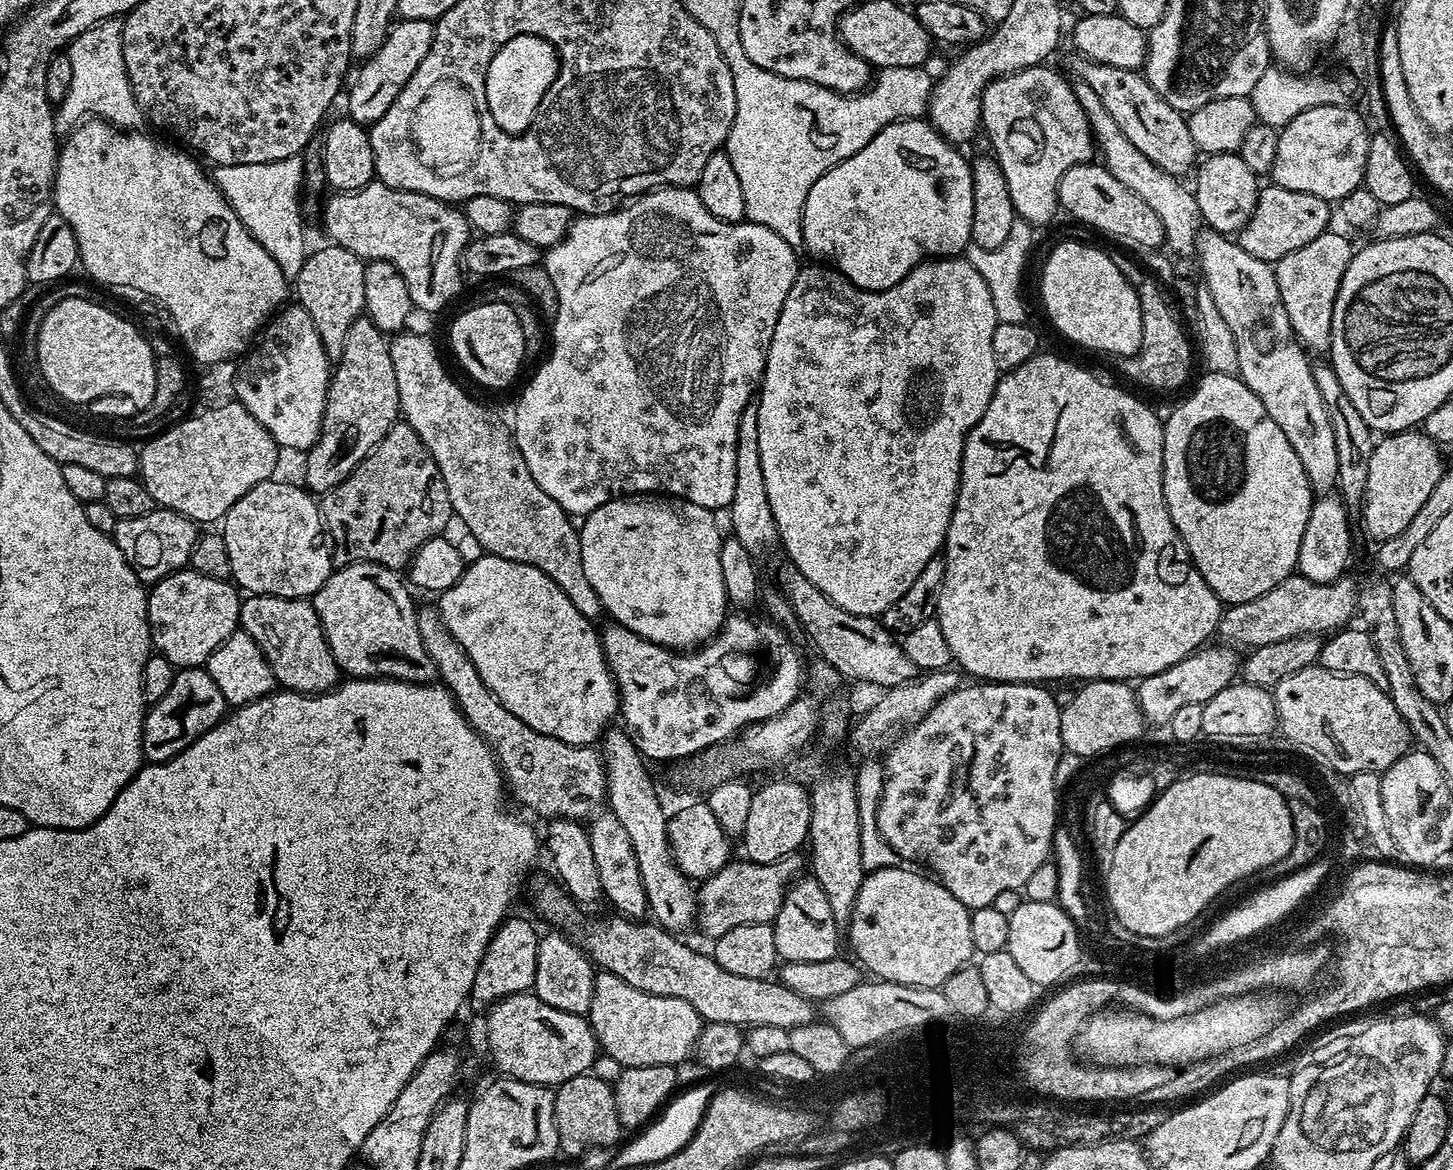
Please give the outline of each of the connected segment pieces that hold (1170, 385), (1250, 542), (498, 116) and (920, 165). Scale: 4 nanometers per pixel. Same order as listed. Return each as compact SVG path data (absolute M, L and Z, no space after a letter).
M1145 278L1141 284L1135 285L1136 293L1140 299L1140 309L1142 310L1142 346L1132 356L1123 357L1119 361L1120 372L1124 376L1129 376L1136 384L1145 384L1148 388L1153 388L1156 392L1172 392L1175 388L1180 388L1188 380L1188 375L1192 372L1192 352L1194 356L1194 344L1188 341L1185 325L1181 317L1168 305L1165 289L1161 287L1155 279Z
M1227 372L1204 374L1204 377L1197 382L1192 396L1186 397L1184 404L1178 405L1169 414L1168 420L1166 416L1163 426L1164 505L1170 510L1170 518L1190 554L1193 566L1202 574L1206 586L1210 586L1210 590L1214 590L1216 597L1228 606L1256 600L1262 594L1266 594L1266 590L1274 590L1274 586L1278 586L1278 582L1282 582L1287 576L1296 572L1298 546L1302 546L1302 530L1306 530L1306 522L1310 518L1314 499L1312 487L1306 478L1306 470L1302 470L1302 462L1298 462L1298 454L1294 454L1286 434L1282 434L1282 429L1276 425L1274 418L1270 418L1270 414L1266 414L1266 406L1262 406L1262 402L1258 402L1258 394L1254 394L1254 390L1246 388L1240 381L1239 375Z
M518 35L506 41L492 58L485 76L485 96L490 114L500 129L520 135L529 128L545 91L553 84L559 56L552 44L536 35Z
M927 119L899 120L890 126L886 126L858 154L838 162L814 186L810 186L810 194L806 194L806 206L802 214L802 238L803 247L809 248L816 256L825 256L825 261L831 262L836 271L842 273L854 286L858 286L867 292L881 292L890 286L894 286L906 274L910 274L912 268L917 268L929 258L956 258L972 243L972 219L974 218L974 186L972 185L972 166L969 157L964 157L959 147L944 139Z

